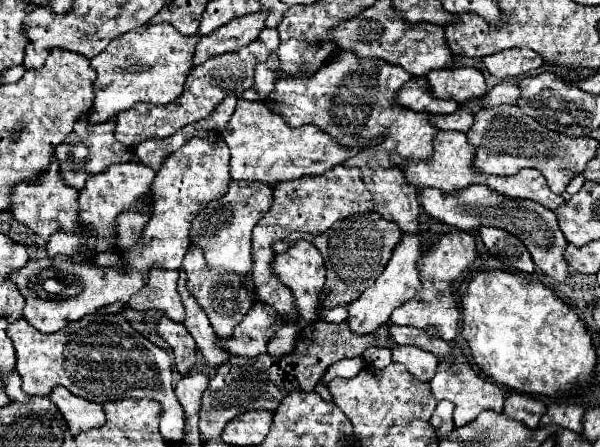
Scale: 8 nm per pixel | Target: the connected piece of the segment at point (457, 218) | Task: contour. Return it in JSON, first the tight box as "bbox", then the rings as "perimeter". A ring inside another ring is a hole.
{"bbox":[420,184,572,284],"perimeter":[[[476,184],[476,186],[468,186],[462,192],[456,194],[446,194],[434,188],[426,188],[420,192],[420,206],[436,220],[446,222],[450,226],[456,226],[460,230],[474,230],[478,226],[500,226],[508,232],[512,232],[514,236],[518,236],[524,246],[528,248],[528,252],[532,254],[534,264],[546,274],[552,276],[554,280],[562,282],[562,284],[572,284],[572,276],[570,276],[570,264],[564,260],[564,248],[568,246],[564,234],[560,232],[560,226],[556,222],[556,214],[548,208],[544,208],[542,204],[536,204],[534,200],[514,200],[514,198],[506,198],[500,196],[496,192],[492,192],[488,186]]]}

